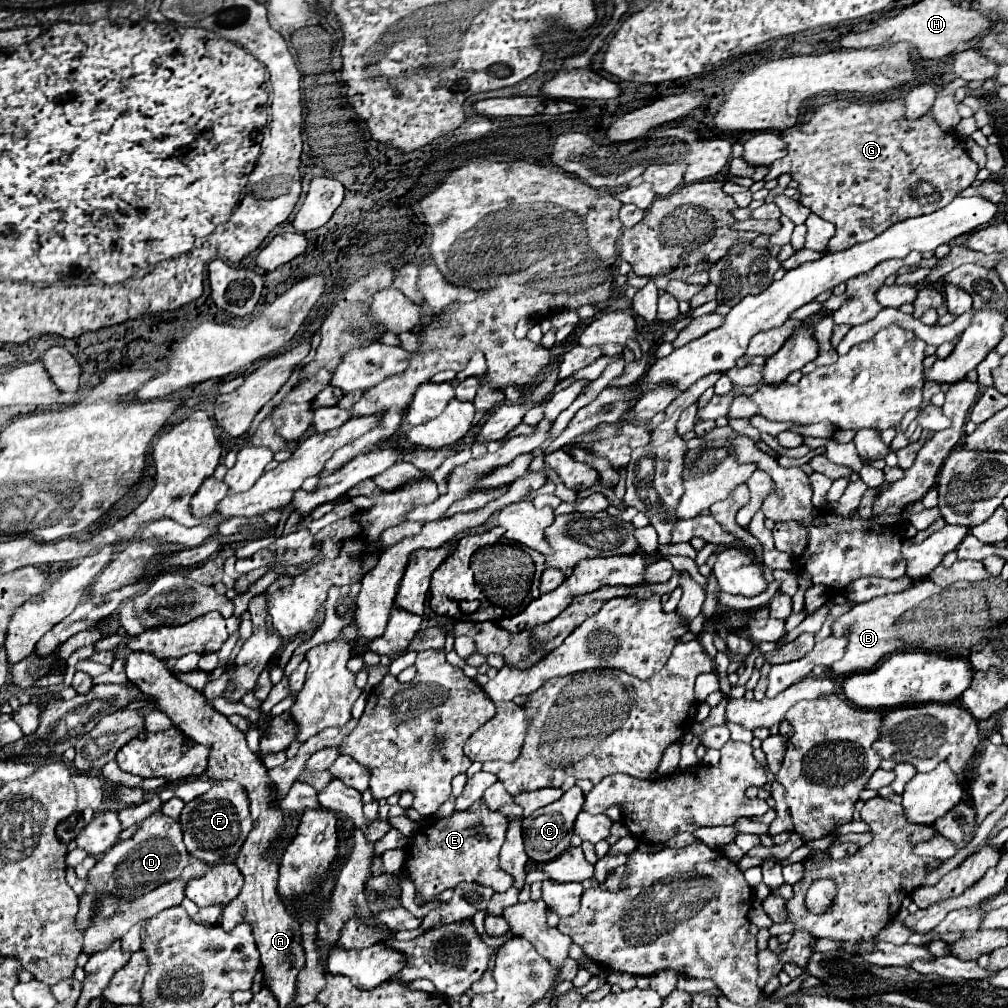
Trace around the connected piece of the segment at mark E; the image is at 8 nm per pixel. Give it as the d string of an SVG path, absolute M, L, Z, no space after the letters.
M477 800L467 810L455 810L449 818L439 818L427 824L421 832L419 848L407 848L405 874L417 888L417 898L431 902L447 888L455 888L459 882L479 882L491 886L495 892L505 892L513 886L511 874L499 866L499 850L505 840L509 820L483 806Z

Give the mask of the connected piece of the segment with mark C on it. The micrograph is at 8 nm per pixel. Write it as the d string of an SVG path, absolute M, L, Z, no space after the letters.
M579 786L569 788L557 802L539 808L537 812L533 812L531 816L527 816L523 820L523 840L525 840L525 852L531 860L535 862L549 862L553 858L557 858L559 854L563 854L563 850L567 850L571 846L571 836L573 836L573 824L577 814L581 812L581 806L585 802L585 794L581 792Z

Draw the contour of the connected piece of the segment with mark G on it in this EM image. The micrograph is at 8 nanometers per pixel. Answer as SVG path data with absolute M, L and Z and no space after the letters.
M901 100L827 102L817 106L799 128L791 128L789 134L783 132L781 140L787 144L787 156L769 166L765 182L775 180L781 174L791 174L799 184L801 204L837 226L825 252L845 250L853 244L867 242L899 220L925 216L947 206L957 192L973 184L979 172L979 166L967 154L965 142L955 136L955 132L941 130L933 114L915 120L905 118L905 104Z

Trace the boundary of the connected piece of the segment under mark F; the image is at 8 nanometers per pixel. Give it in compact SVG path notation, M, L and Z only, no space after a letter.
M215 782L211 790L197 800L185 804L179 824L183 826L183 838L189 854L203 862L219 862L225 856L235 856L239 846L251 832L251 814L247 792L237 782Z

